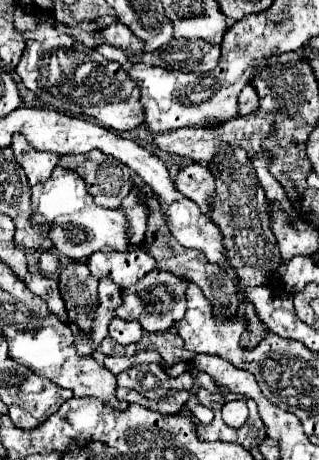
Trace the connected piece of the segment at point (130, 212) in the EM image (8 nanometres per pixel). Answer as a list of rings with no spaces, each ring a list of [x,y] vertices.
[[[133,188],[129,192],[129,196],[123,200],[121,210],[127,214],[129,224],[131,224],[131,230],[129,230],[131,232],[131,244],[141,246],[141,242],[145,240],[149,206],[141,206],[141,202],[137,202],[137,188]]]

